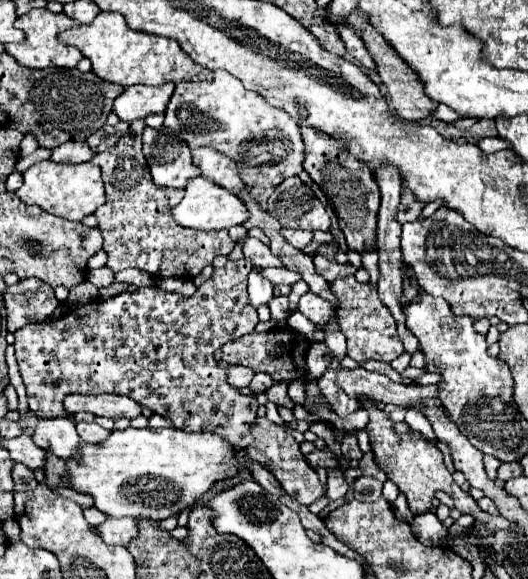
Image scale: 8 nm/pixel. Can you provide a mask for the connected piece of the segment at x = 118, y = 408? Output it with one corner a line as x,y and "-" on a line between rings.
69,395
63,403
67,413
71,415
79,411
87,411
97,417
109,419
133,419
141,415
141,405
123,395

